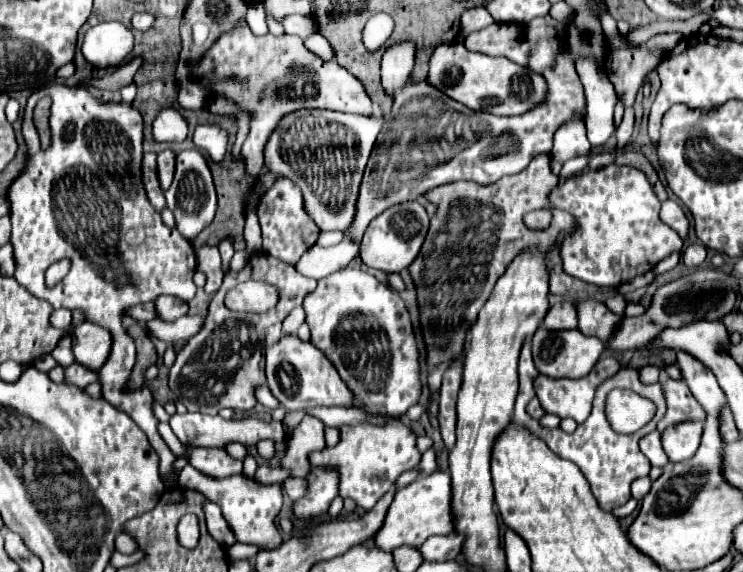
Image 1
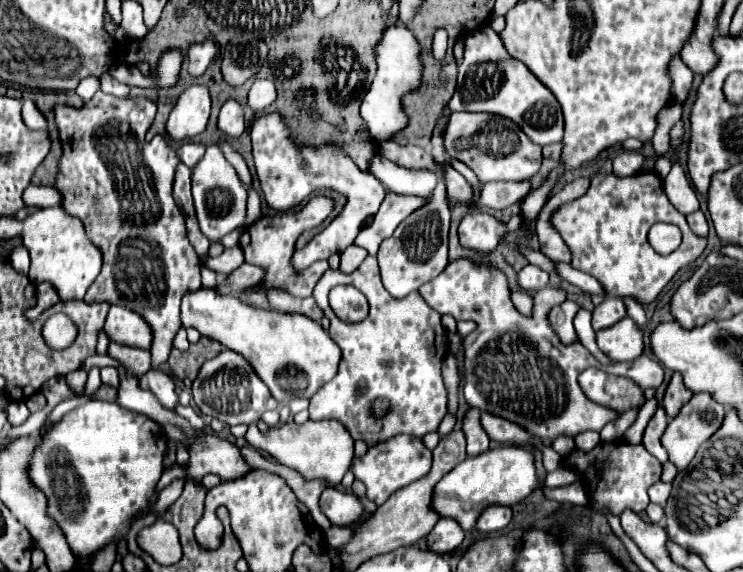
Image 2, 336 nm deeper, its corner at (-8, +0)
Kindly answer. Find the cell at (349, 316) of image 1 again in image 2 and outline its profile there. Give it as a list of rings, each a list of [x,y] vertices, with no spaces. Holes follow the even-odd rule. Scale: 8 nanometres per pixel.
[[[366,257],[350,275],[328,269],[314,289],[314,299],[330,319],[330,337],[342,349],[342,361],[336,379],[328,381],[310,399],[310,419],[336,419],[352,431],[356,441],[364,441],[370,447],[400,433],[422,439],[426,433],[438,431],[448,411],[448,397],[442,381],[442,361],[448,355],[448,343],[446,329],[440,321],[442,315],[432,311],[418,291],[408,295],[408,299],[392,299],[380,283],[376,257]],[[340,283],[354,285],[366,295],[370,313],[364,321],[340,321],[330,309],[328,291]],[[380,397],[392,401],[392,411],[384,419],[374,419],[370,417],[370,403]]]

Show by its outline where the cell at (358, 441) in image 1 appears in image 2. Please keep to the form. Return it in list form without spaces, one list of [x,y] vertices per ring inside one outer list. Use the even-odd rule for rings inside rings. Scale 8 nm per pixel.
[[[396,435],[396,439],[388,439],[388,443],[378,443],[376,447],[370,447],[362,459],[354,461],[352,471],[356,479],[360,479],[366,485],[366,497],[376,505],[382,505],[394,491],[424,477],[430,471],[430,465],[432,453],[430,449],[426,449],[422,439],[416,439],[412,435]]]

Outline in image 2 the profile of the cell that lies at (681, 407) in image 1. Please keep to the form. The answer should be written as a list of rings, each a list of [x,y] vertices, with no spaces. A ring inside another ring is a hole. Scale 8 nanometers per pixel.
[[[674,373],[672,379],[670,379],[670,385],[666,389],[664,401],[662,401],[662,405],[664,405],[666,413],[668,413],[668,419],[676,417],[678,411],[682,409],[682,405],[690,401],[690,397],[692,397],[692,391],[686,389],[686,385],[682,383],[682,375]]]

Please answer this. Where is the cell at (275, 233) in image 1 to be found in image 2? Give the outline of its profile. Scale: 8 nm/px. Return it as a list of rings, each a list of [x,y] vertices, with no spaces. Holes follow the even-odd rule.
[[[280,113],[260,115],[250,127],[250,137],[252,137],[252,155],[260,179],[260,189],[266,203],[272,209],[285,212],[300,205],[320,189],[340,191],[342,195],[348,197],[344,211],[320,235],[316,235],[300,253],[294,255],[292,265],[296,269],[302,271],[304,267],[310,267],[318,259],[328,259],[334,253],[342,253],[348,245],[354,243],[356,235],[360,233],[360,227],[364,227],[364,221],[378,213],[386,195],[384,185],[374,175],[364,173],[342,151],[342,147],[336,145],[336,141],[324,141],[318,147],[312,147],[308,143],[296,143]]]

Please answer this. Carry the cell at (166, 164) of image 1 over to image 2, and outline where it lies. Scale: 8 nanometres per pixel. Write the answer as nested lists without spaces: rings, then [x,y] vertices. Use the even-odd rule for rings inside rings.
[[[186,141],[180,149],[178,149],[178,155],[182,159],[184,165],[188,165],[190,169],[204,157],[204,151],[206,151],[206,145],[204,143],[194,143],[194,141]]]

